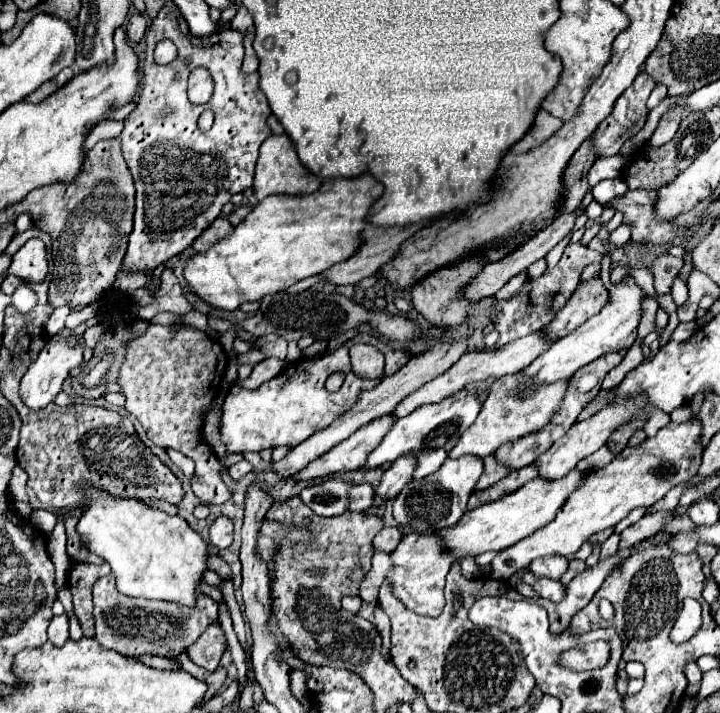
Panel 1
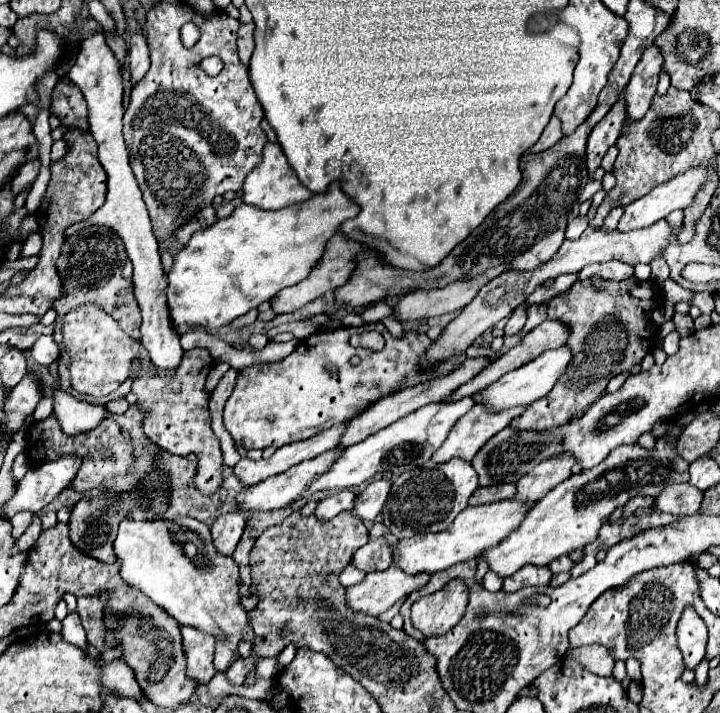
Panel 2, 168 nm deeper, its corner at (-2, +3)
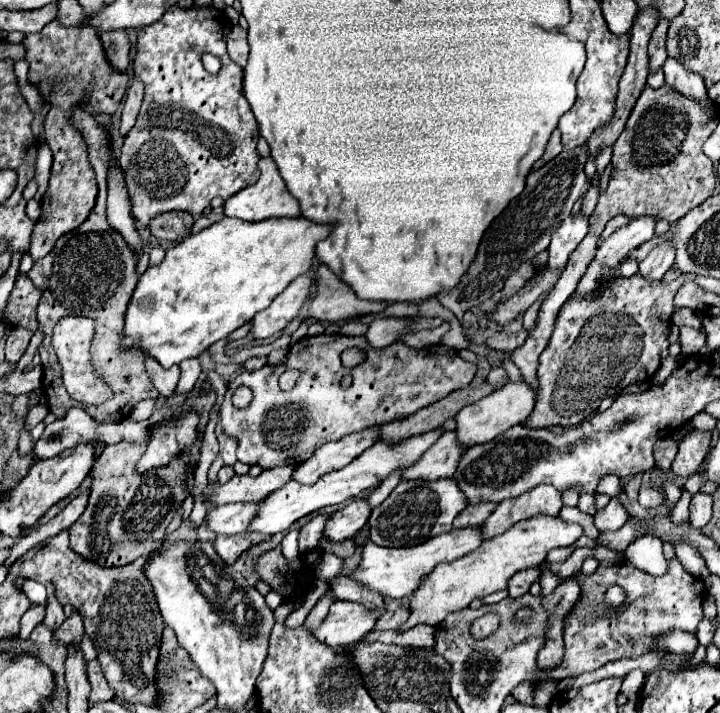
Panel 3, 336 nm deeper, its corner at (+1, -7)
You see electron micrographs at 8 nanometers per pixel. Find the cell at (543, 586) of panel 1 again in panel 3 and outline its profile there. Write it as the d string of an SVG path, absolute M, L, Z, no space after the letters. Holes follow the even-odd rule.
M528 568L526 572L516 572L516 576L512 576L512 580L508 580L508 592L512 598L524 596L530 590L530 584L534 580L538 580L540 570L538 568Z

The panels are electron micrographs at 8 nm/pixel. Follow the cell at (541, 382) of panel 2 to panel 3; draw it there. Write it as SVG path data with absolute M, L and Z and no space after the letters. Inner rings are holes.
M510 382L508 386L494 390L490 396L484 396L478 402L468 404L460 410L460 414L456 416L456 440L464 448L470 448L476 444L486 444L488 440L494 440L498 434L506 432L508 428L520 424L532 412L534 402L536 402L534 388L530 388L526 382L522 382L522 384Z

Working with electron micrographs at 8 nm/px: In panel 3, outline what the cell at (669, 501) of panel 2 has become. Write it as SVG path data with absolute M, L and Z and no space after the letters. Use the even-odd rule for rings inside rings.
M642 486L642 488L640 488L638 502L640 502L640 506L644 506L644 508L658 508L660 504L666 506L664 494L658 492L658 490L654 490L654 488L648 488L648 486Z

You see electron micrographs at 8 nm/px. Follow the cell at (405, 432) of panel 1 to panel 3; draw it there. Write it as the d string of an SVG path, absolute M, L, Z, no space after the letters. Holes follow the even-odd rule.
M432 430L432 432L420 434L420 436L412 436L410 440L404 440L402 444L396 444L394 448L390 444L376 442L368 450L364 450L356 460L352 460L348 466L344 466L342 470L336 470L336 472L330 472L330 474L322 476L312 486L296 484L292 480L292 482L284 484L284 488L278 488L276 492L268 494L262 500L262 504L260 504L256 516L252 518L250 526L246 528L246 532L262 532L262 534L286 532L296 520L300 520L300 518L304 518L304 516L320 510L320 508L326 508L326 506L340 504L340 502L346 502L350 498L356 498L360 492L378 486L388 474L392 474L396 470L396 466L400 470L404 470L410 464L414 464L428 450L428 446L432 446L438 440L438 436L440 436L440 430Z

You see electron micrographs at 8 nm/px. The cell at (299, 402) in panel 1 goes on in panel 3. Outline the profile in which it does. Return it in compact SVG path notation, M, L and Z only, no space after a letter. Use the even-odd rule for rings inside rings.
M320 334L320 336L304 336L300 342L292 344L284 362L278 366L264 366L256 372L242 372L238 374L226 390L222 408L220 408L220 424L224 428L226 436L236 438L238 442L238 450L236 456L240 462L252 466L258 464L264 470L272 468L272 466L286 466L286 464L302 464L304 460L308 460L322 444L328 442L336 442L342 440L348 434L360 432L364 428L370 426L382 426L388 424L392 420L400 420L402 416L412 416L414 412L418 412L420 408L426 408L428 404L434 404L436 400L442 400L444 396L448 396L450 392L454 392L456 388L464 388L468 386L476 376L476 366L472 362L466 362L460 358L460 354L452 348L446 348L442 344L434 346L434 348L424 348L424 350L416 350L416 348L408 348L400 342L390 344L382 350L374 350L368 346L364 336L342 336L342 334ZM346 348L360 348L366 352L366 360L348 370L342 366L340 362L340 354ZM288 368L298 368L304 370L304 376L298 378L296 386L290 392L282 392L278 388L278 378L284 370ZM344 374L352 374L354 382L350 388L340 388L340 380ZM238 386L248 386L254 392L254 398L250 402L248 408L234 408L232 406L232 394Z

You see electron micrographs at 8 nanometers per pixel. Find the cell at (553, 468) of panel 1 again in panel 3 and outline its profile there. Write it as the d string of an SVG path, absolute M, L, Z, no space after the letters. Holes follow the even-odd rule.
M536 486L534 490L526 492L520 498L504 500L496 506L496 510L484 520L482 524L482 538L494 538L498 534L504 534L510 526L514 526L520 520L528 520L536 514L546 516L558 516L562 508L562 494L552 486Z

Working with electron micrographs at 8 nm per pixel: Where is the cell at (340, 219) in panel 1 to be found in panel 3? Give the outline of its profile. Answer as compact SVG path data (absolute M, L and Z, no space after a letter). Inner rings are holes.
M298 216L264 222L222 218L200 234L186 236L166 250L160 266L148 266L140 276L124 316L120 348L138 348L164 368L198 358L214 342L250 322L256 312L268 308L276 296L272 284L280 276L288 278L288 286L296 276L306 274L312 266L316 244L328 234L328 226L312 224Z

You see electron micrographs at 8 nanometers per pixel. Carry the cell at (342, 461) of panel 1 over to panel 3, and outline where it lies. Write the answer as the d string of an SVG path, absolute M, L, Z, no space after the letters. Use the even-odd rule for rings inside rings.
M224 504L206 514L206 524L214 534L240 534L256 514L260 504Z

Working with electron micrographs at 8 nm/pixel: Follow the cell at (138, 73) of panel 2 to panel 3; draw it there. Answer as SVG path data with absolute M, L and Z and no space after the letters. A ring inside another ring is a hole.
M134 78L134 82L128 88L124 108L122 108L122 120L120 120L120 134L122 136L126 136L126 132L134 126L142 98L144 98L144 84L138 78Z

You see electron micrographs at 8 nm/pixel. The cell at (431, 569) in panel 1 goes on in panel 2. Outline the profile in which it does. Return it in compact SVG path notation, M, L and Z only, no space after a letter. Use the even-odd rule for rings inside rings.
M395 562L381 572L371 572L367 578L347 588L347 606L369 616L379 616L397 600L407 598L411 592L423 588L431 574L403 574Z

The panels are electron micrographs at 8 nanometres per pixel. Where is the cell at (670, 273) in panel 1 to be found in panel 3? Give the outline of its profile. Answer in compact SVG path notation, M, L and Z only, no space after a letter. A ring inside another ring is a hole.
M678 308L676 312L674 312L674 316L672 316L672 322L676 324L676 326L690 326L690 328L696 328L696 330L700 330L700 326L702 326L702 320L700 320L702 316L698 314L698 312L692 312L690 308Z

